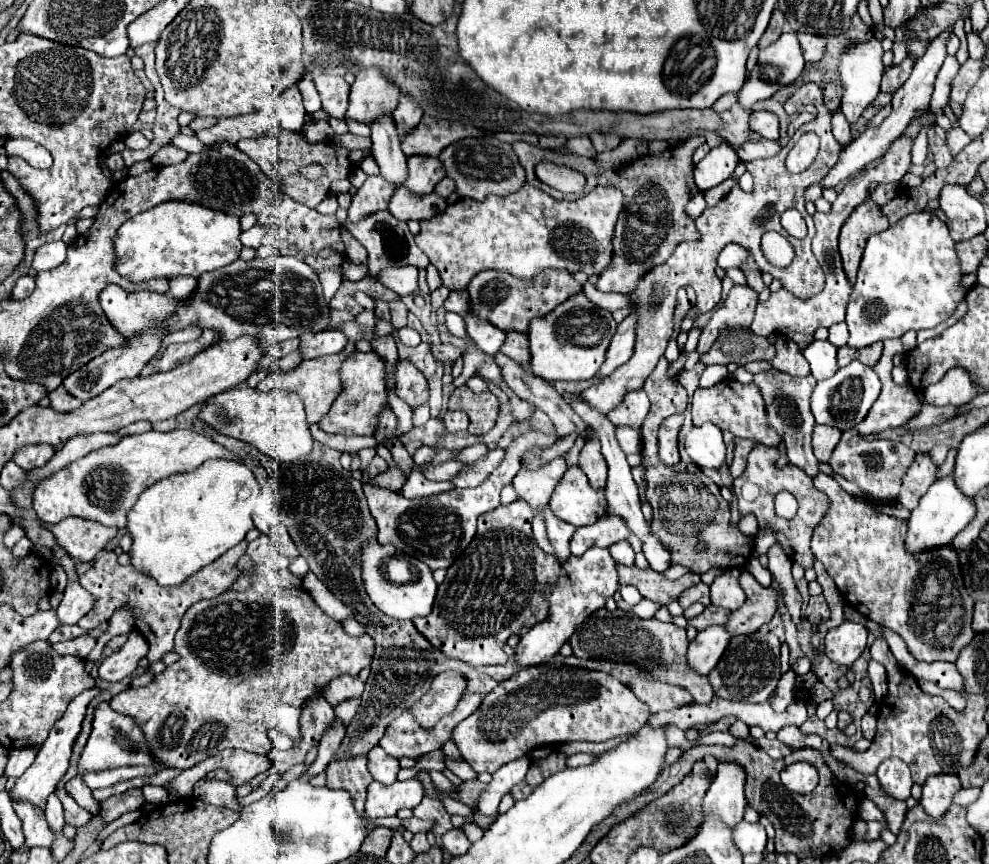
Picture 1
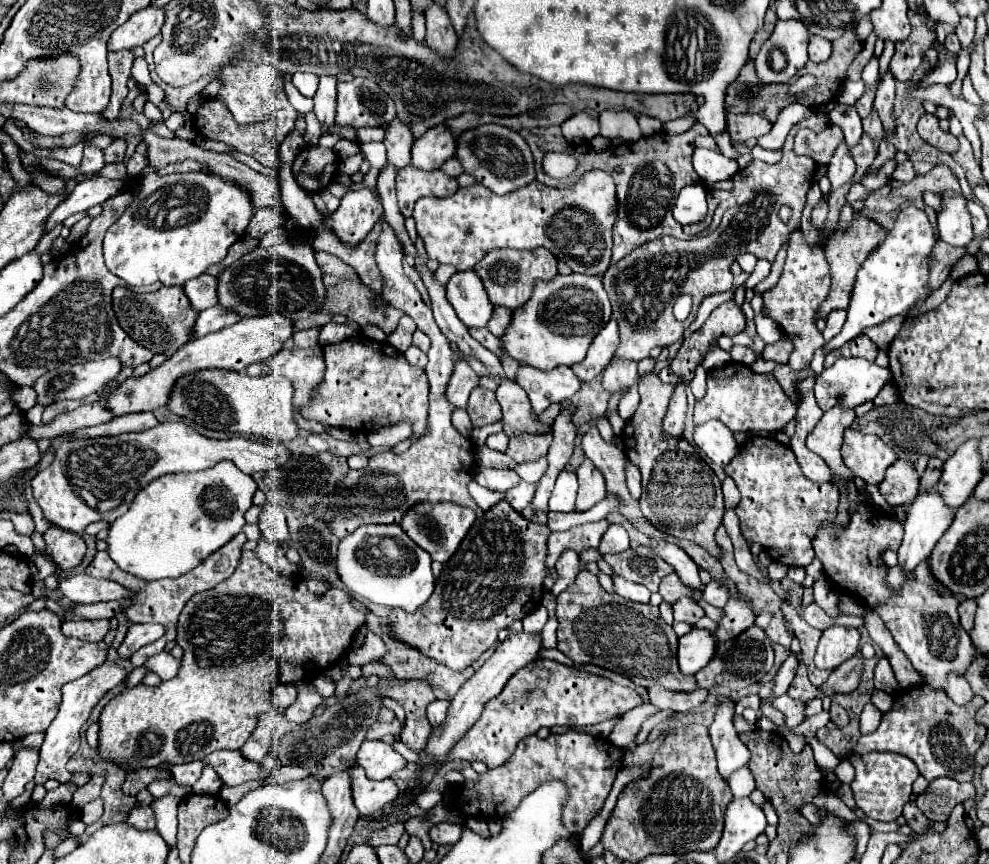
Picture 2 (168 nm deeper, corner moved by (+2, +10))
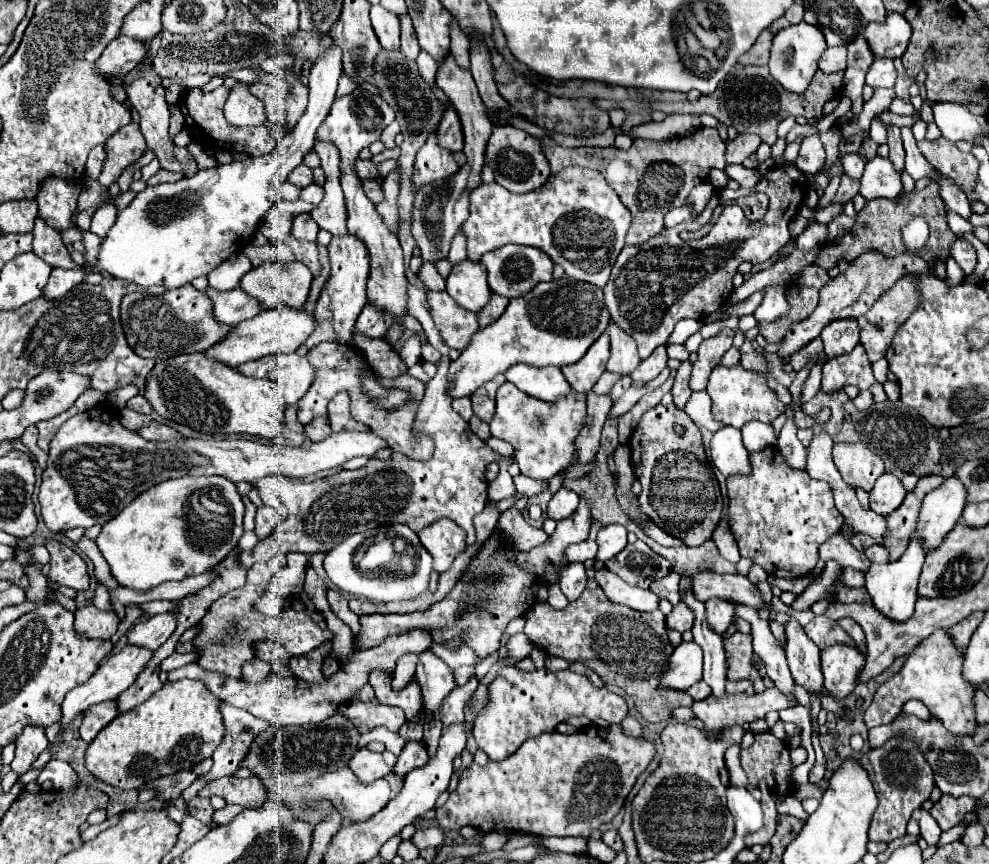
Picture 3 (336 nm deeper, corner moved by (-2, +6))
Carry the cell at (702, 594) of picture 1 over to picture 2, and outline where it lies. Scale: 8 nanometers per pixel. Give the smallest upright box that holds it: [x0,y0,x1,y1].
[660,573,692,603]

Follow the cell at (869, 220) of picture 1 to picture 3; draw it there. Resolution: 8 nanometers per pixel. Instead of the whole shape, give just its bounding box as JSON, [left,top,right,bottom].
[778,251,934,357]

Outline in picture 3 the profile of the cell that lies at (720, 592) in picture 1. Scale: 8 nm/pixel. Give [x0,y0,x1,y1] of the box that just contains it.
[706,599,734,635]

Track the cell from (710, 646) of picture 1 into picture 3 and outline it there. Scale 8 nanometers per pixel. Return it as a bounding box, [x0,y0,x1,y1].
[660,641,702,691]

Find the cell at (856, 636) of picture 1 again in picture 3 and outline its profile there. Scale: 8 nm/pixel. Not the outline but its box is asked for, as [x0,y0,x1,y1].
[822,645,864,699]

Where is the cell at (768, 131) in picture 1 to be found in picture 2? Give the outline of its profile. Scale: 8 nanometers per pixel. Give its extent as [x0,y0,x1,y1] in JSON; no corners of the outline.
[728,113,772,141]

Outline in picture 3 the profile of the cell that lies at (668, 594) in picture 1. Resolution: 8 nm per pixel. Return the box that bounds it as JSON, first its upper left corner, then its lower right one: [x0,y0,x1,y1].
[604,539,670,589]

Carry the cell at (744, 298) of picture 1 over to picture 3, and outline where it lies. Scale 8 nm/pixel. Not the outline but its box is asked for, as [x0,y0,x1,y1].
[690,331,732,391]

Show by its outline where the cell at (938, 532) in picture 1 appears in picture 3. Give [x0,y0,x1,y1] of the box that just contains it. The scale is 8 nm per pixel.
[866,539,924,621]

